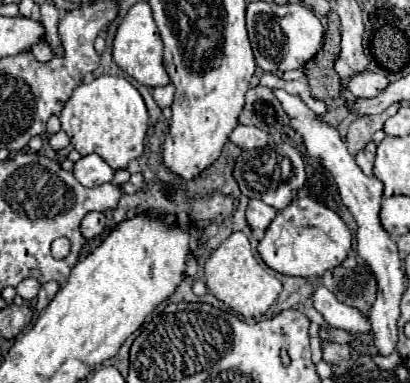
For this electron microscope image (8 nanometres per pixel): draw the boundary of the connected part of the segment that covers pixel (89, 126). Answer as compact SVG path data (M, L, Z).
M99 76L89 84L81 84L73 92L59 120L63 132L67 132L73 148L81 156L95 152L113 170L121 170L127 168L131 160L137 160L141 156L149 114L141 94L129 80L121 76Z

